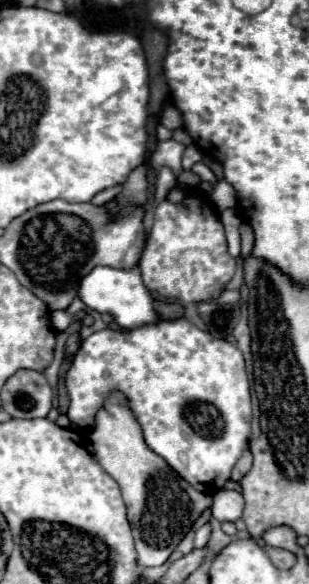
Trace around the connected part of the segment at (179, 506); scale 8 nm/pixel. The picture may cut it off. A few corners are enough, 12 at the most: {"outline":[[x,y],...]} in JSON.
{"outline":[[127,396],[91,444],[121,486],[139,566],[161,566],[211,506],[145,444]]}

